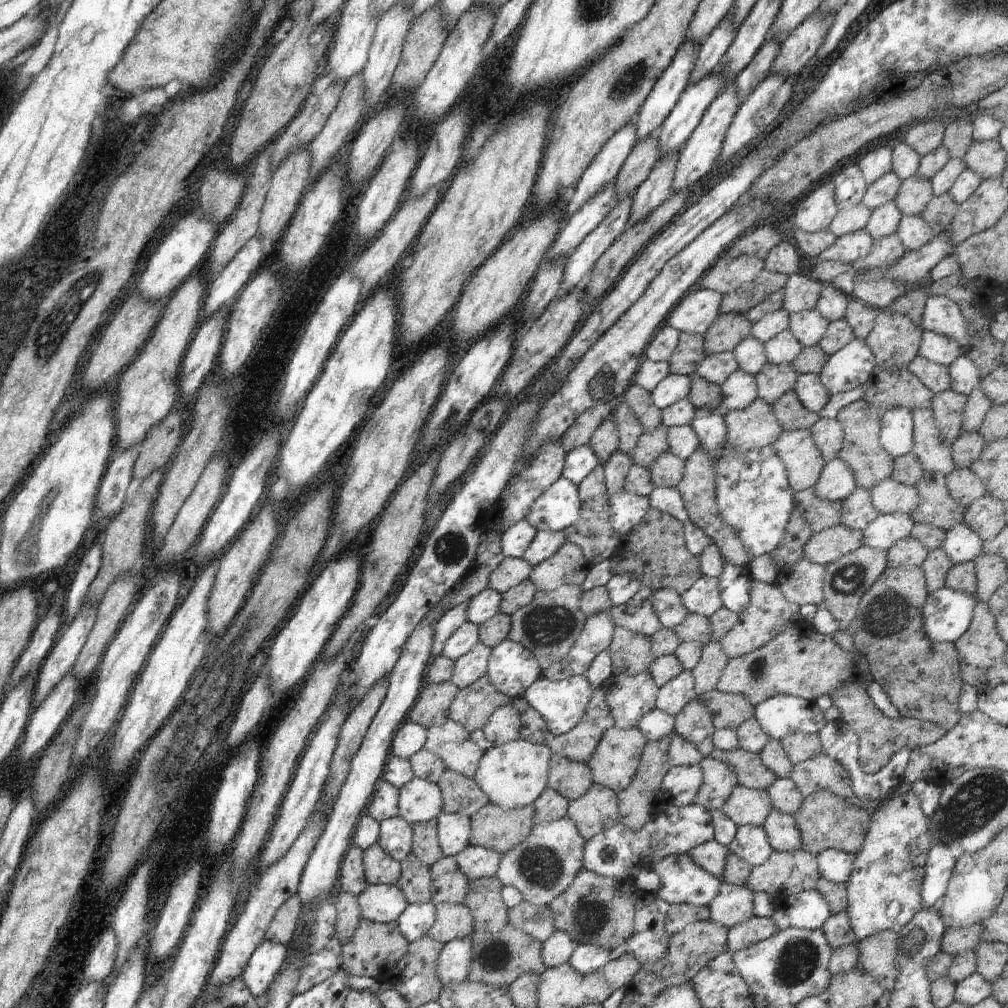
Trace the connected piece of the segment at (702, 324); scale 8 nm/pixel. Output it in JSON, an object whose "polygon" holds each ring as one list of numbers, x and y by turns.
{"polygon":[[690,290,666,316,662,326,671,326,681,333,704,335,720,313,722,296,713,290]]}

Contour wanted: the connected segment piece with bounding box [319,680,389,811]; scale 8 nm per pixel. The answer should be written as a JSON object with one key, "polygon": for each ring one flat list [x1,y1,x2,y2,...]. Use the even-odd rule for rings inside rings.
{"polygon":[[380,680,378,684,374,684,374,688,370,688,370,692,366,692,366,698,362,698,360,704,358,704,354,710,349,711,349,714,342,725,338,744,330,764,330,774,328,774,328,779,324,784,322,795,319,798,320,802,324,802,324,808,326,808,327,811,331,811,334,808,334,804,336,804,336,798,338,798,338,794,340,794,340,788,344,786,348,772,350,772,350,764,352,764,356,752,358,752,358,749,362,746,362,741,368,732,368,727,372,720,374,720,376,712,378,712,380,705,385,699,388,685,389,680]]}

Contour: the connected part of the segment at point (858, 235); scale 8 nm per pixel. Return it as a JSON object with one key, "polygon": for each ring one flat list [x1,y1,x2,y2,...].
{"polygon":[[866,229,837,237,836,242,818,256,820,261,836,261,851,265,854,261,870,254,874,239]]}

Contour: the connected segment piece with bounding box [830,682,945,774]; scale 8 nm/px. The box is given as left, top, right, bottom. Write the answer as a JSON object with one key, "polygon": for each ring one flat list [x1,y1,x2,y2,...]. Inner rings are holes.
{"polygon":[[846,682,838,690,834,690,830,696,833,706,840,711,840,721,856,733,858,760,860,768,866,774,874,774,882,770,888,764,890,756,902,750,904,746,929,745,944,736,944,728,940,728,934,722,906,717,902,720,892,720,884,716,872,702,865,686,858,682]]}

